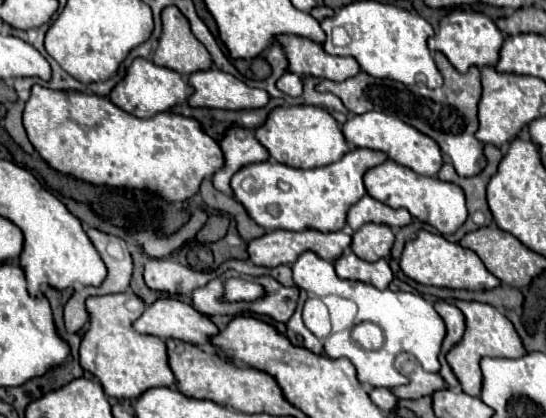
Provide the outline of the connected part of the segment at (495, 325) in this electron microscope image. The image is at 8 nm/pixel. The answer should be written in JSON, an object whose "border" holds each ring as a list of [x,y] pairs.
{"border":[[[457,300],[459,310],[465,316],[465,334],[463,338],[449,350],[447,354],[447,362],[453,370],[453,374],[457,376],[461,388],[465,394],[469,396],[479,396],[481,390],[481,370],[479,370],[479,360],[483,356],[491,356],[491,358],[519,358],[525,354],[521,338],[517,336],[513,324],[493,306],[483,304],[483,302],[465,302],[465,300]]]}

